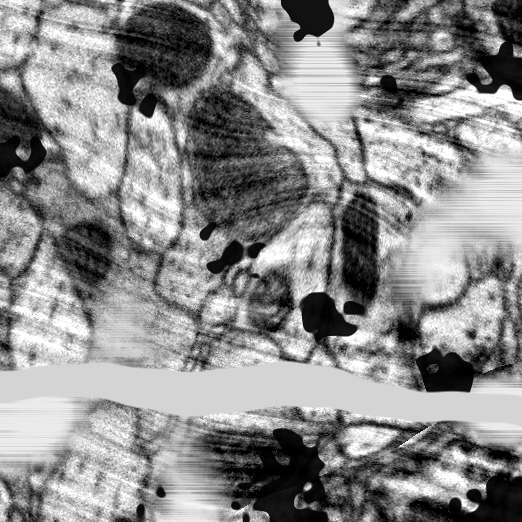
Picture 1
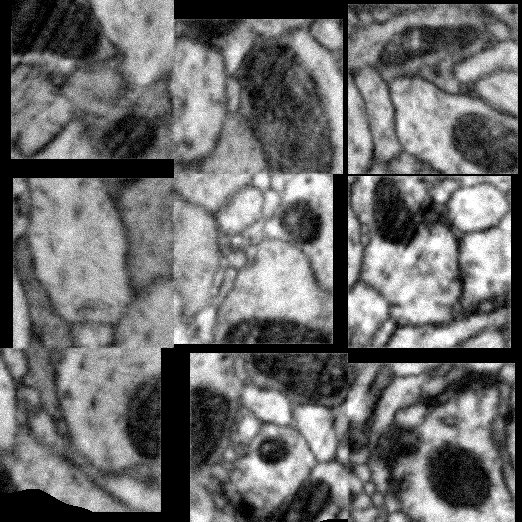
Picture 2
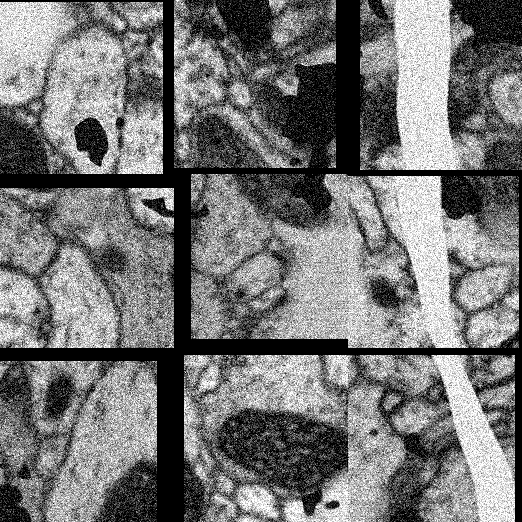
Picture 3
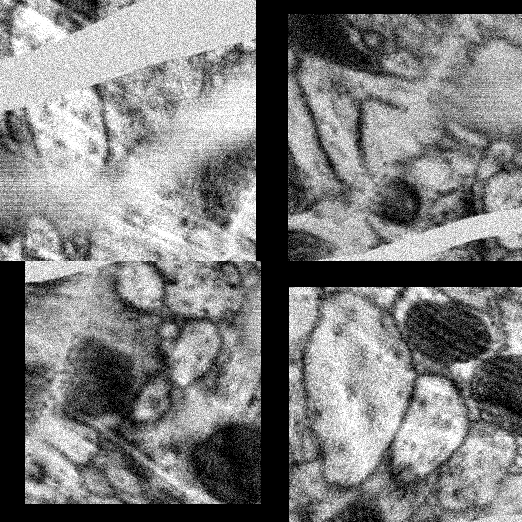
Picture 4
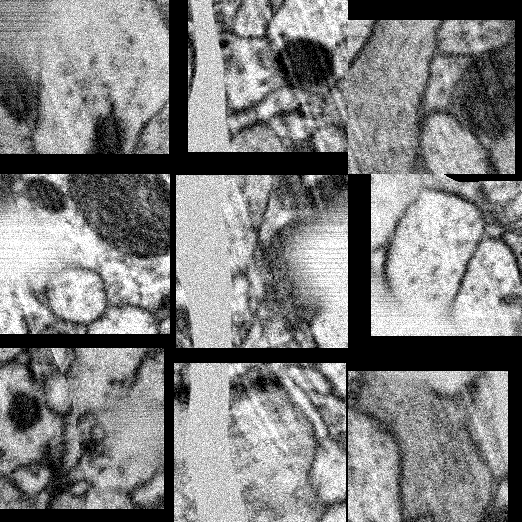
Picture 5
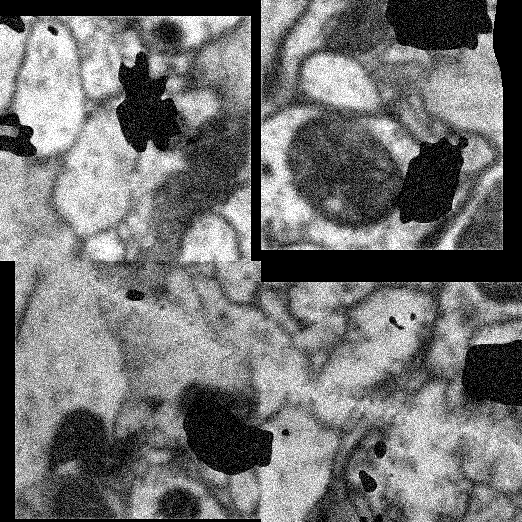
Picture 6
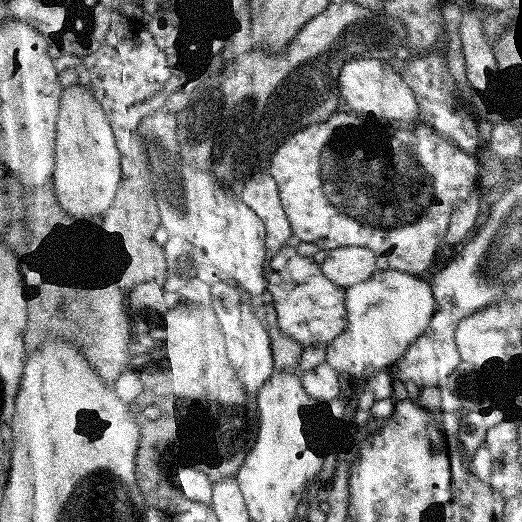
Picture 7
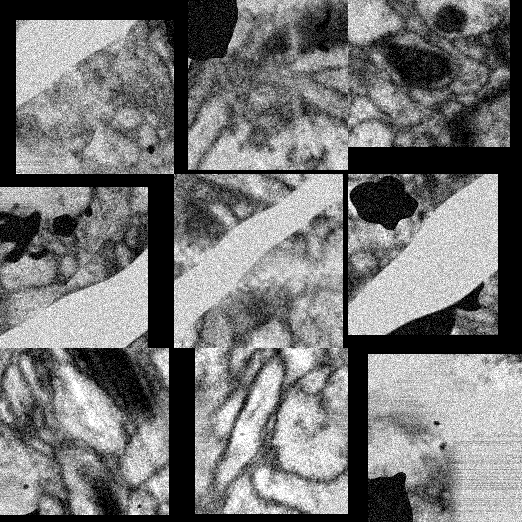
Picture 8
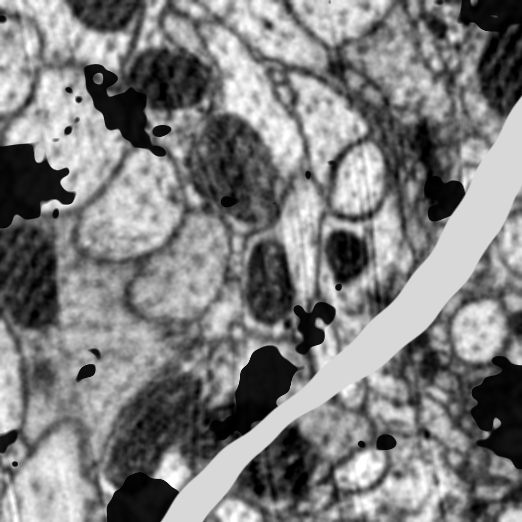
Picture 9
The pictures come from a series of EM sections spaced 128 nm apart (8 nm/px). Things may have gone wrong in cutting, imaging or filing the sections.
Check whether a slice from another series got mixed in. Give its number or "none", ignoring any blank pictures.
8

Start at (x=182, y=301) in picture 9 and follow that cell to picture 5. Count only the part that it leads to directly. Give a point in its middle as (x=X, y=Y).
(x=232, y=205)

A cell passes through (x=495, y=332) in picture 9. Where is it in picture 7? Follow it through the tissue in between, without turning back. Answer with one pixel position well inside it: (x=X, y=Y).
(x=346, y=266)

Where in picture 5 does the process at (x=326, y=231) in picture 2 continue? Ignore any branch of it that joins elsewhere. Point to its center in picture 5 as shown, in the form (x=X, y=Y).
(x=338, y=476)

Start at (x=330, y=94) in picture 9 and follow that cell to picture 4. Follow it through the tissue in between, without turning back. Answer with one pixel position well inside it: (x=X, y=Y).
(x=333, y=93)

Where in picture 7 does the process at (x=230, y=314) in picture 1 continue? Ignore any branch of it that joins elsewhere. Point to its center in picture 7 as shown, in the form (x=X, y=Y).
(x=153, y=303)

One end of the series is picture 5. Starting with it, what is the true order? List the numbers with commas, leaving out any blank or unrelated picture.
5, 6, 7, 3, 2, 1, 4, 9

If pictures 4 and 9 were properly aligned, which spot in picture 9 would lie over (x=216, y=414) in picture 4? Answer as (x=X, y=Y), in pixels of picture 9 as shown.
(x=388, y=521)

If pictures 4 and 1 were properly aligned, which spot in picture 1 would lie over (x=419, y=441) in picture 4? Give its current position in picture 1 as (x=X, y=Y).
(x=140, y=221)

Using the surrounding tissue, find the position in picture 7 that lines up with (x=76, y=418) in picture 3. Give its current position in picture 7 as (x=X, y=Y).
(x=17, y=429)

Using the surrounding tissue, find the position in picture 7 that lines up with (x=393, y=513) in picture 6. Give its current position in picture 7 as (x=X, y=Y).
(x=385, y=500)

